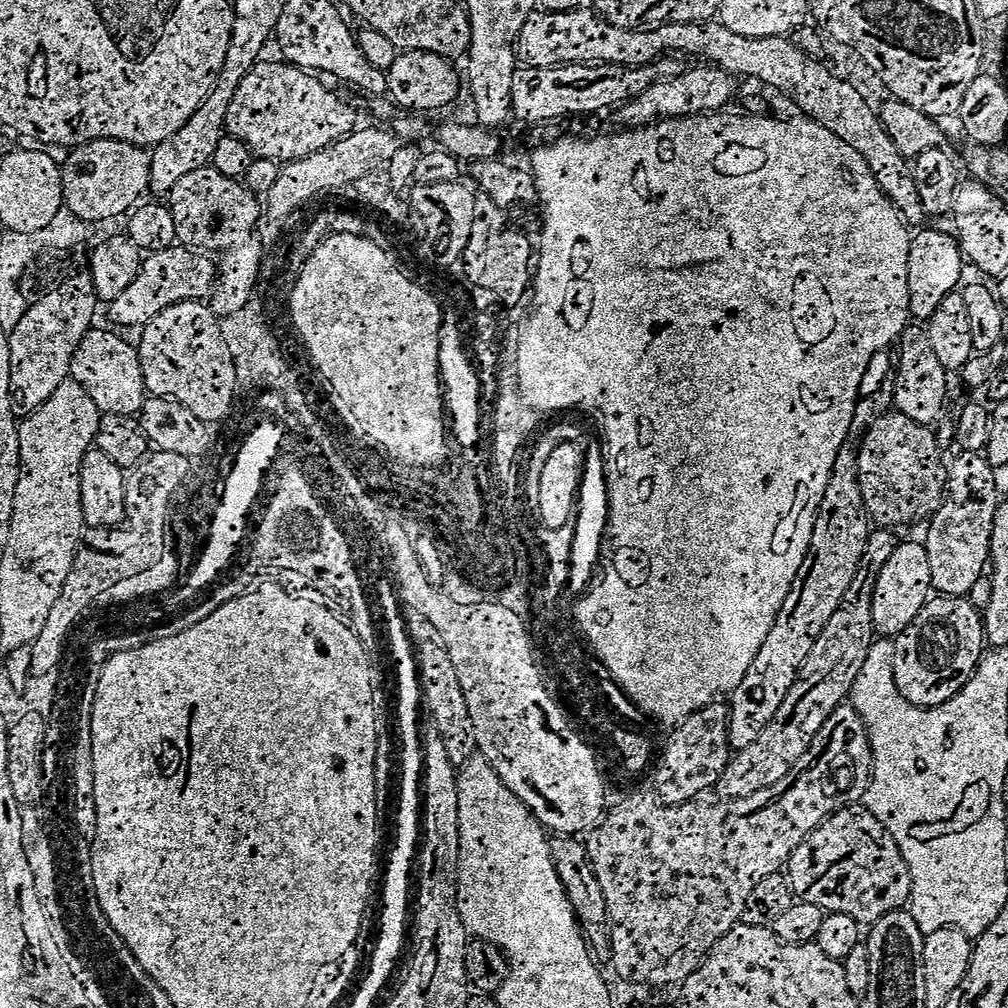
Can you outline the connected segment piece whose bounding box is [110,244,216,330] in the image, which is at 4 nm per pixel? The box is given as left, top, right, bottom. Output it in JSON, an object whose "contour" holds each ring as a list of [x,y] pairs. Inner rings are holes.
{"contour":[[[179,244],[167,247],[166,250],[160,250],[149,253],[144,259],[140,272],[134,282],[128,286],[122,295],[113,297],[113,304],[110,308],[110,320],[117,329],[120,328],[143,328],[150,321],[157,317],[164,309],[168,309],[172,305],[180,304],[183,301],[207,299],[214,282],[216,284],[216,276],[214,280],[213,272],[206,268],[202,263],[198,262],[197,253],[186,246]]]}

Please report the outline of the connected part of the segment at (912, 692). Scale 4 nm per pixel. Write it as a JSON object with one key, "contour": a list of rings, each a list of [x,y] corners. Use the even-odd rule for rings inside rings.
{"contour":[[[941,596],[929,599],[928,605],[920,611],[918,618],[905,630],[895,637],[894,651],[891,653],[894,682],[906,698],[919,708],[937,708],[950,702],[972,680],[976,668],[986,652],[986,629],[982,619],[981,609],[971,604],[971,599],[959,596]]]}

